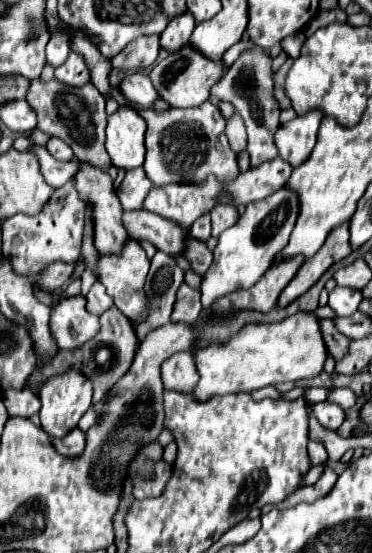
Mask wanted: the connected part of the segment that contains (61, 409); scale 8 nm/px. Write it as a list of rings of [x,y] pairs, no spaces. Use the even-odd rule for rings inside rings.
[[[75,367],[67,369],[65,373],[61,373],[57,377],[49,377],[39,391],[39,399],[41,399],[41,405],[43,405],[41,411],[39,411],[41,427],[53,437],[63,437],[69,429],[77,427],[79,419],[91,407],[91,397],[93,397],[93,383],[89,381],[89,377],[85,377]]]

